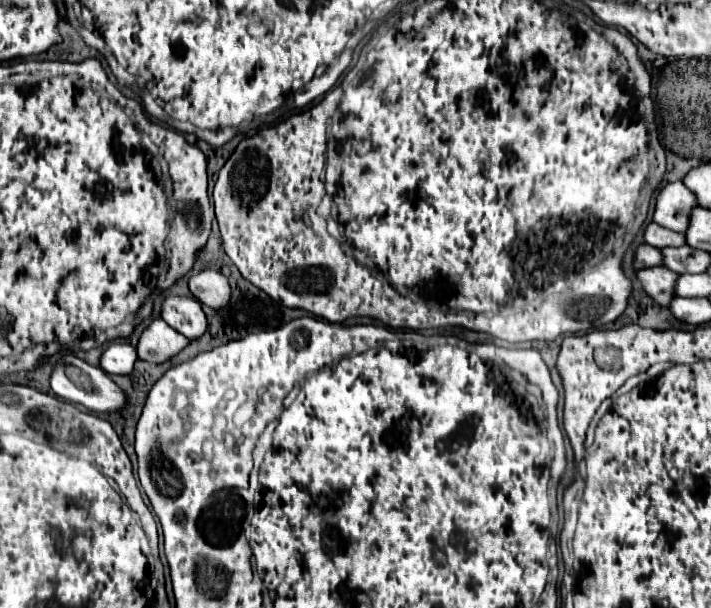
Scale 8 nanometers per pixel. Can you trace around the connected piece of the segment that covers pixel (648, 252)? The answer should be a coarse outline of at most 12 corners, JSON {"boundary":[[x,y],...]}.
{"boundary":[[641,243],[633,257],[635,269],[661,265],[659,249]]}

